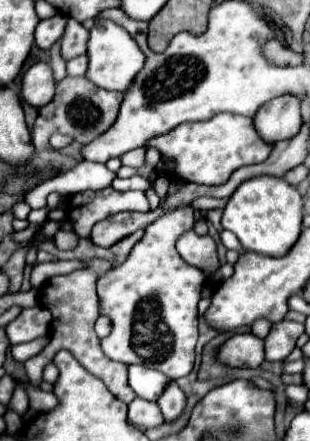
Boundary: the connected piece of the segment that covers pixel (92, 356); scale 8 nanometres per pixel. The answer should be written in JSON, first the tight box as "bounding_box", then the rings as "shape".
{"bounding_box":[24,259,136,403],"shape":[[[90,259],[88,265],[84,269],[76,269],[68,275],[56,275],[50,277],[44,285],[42,285],[42,301],[40,305],[50,309],[52,313],[52,325],[50,325],[50,343],[32,359],[28,359],[24,363],[26,367],[26,375],[28,375],[28,383],[32,387],[38,387],[42,383],[42,371],[48,363],[52,363],[54,355],[60,349],[72,351],[74,357],[96,377],[100,377],[102,381],[106,381],[106,387],[110,389],[110,393],[114,397],[118,397],[124,403],[130,403],[136,393],[130,389],[128,385],[128,377],[126,377],[126,365],[112,361],[102,353],[100,349],[100,339],[94,333],[94,321],[98,319],[99,298],[96,293],[96,281],[98,277],[102,277],[104,273],[110,271],[110,261],[106,259]]]}

